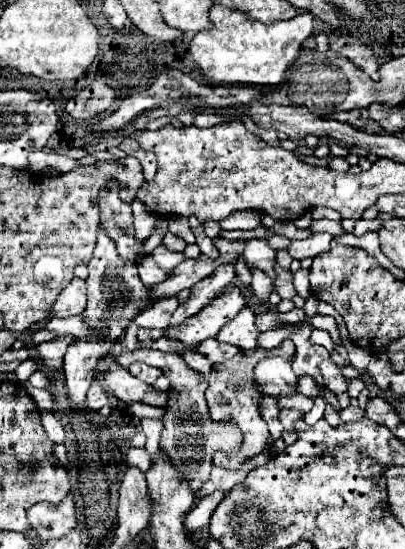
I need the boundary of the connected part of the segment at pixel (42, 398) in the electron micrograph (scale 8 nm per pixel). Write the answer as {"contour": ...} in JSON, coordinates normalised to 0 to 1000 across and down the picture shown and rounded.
{"contour":[[[57,699],[57,703],[77,718],[77,725],[91,732],[96,750],[136,750],[136,743],[131,743],[131,718],[121,710],[96,710],[96,707],[81,707],[77,699]]]}

